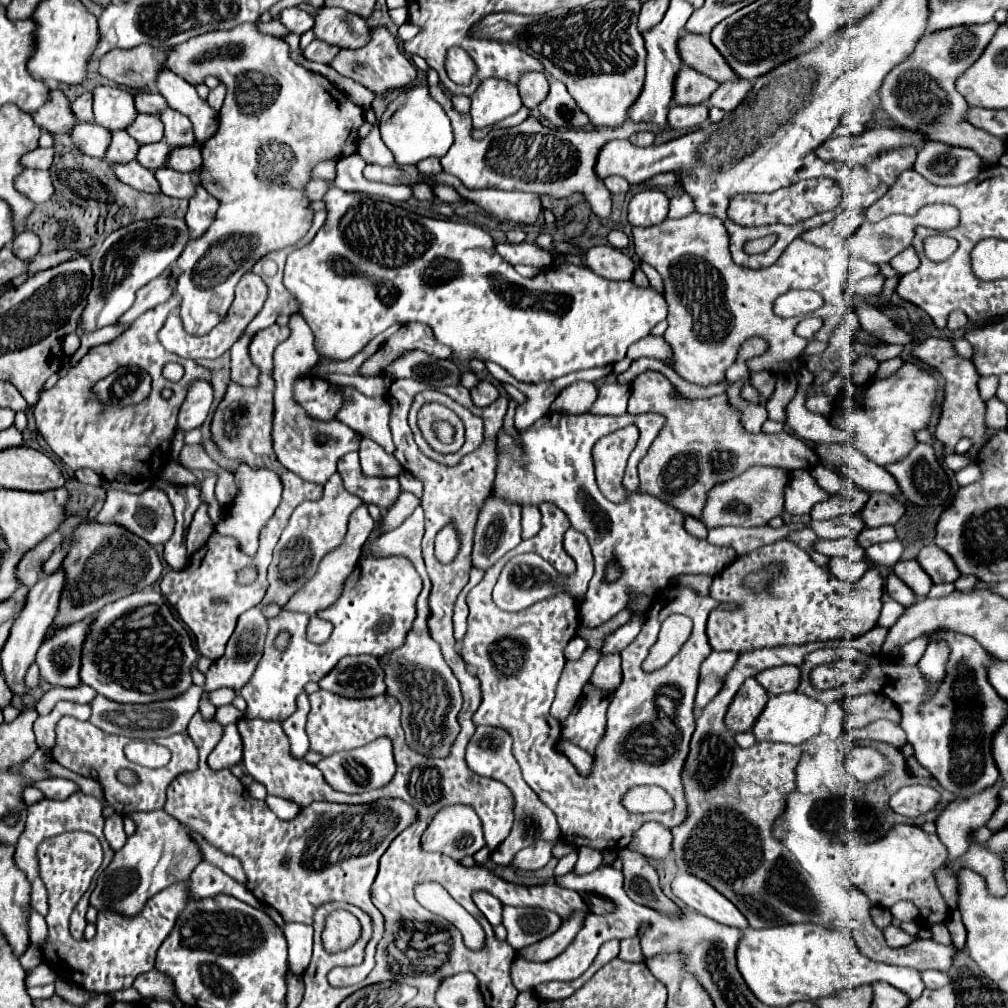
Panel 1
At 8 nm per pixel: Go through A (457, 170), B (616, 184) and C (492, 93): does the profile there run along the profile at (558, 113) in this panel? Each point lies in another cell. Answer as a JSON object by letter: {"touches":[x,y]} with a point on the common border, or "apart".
{"A":{"touches":[563,128]},"B":"apart","C":"apart"}

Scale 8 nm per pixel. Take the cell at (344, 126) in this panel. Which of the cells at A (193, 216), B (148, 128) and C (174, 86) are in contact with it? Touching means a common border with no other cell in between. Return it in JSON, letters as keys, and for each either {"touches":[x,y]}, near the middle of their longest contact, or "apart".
{"A":{"touches":[216,212]},"B":"apart","C":{"touches":[180,77]}}

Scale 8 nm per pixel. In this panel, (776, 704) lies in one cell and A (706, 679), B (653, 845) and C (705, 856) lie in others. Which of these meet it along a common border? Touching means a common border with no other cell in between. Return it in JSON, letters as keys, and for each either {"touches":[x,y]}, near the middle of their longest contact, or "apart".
{"A":"apart","B":"apart","C":{"touches":[773,741]}}

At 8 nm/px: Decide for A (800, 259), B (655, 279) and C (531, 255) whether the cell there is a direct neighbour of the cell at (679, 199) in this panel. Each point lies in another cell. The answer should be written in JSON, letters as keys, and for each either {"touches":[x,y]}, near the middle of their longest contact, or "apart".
{"A":{"touches":[681,217]},"B":"apart","C":"apart"}

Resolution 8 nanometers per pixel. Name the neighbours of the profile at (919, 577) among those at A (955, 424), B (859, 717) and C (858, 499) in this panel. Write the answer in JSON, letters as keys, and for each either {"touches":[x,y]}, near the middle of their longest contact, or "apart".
{"A":"apart","B":"apart","C":"apart"}

